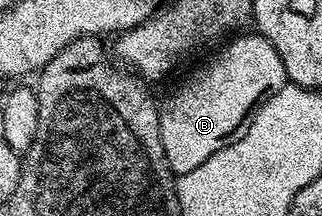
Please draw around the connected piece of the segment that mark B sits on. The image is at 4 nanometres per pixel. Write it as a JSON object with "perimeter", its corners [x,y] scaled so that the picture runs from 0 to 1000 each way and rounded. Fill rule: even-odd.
{"perimeter":[[[780,144],[770,171],[742,171],[733,190],[708,185],[693,231],[634,310],[621,338],[606,338],[596,356],[581,356],[531,435],[519,449],[519,472],[503,472],[494,505],[494,620],[500,625],[500,662],[512,681],[512,736],[525,755],[534,806],[565,810],[599,792],[599,773],[624,773],[624,755],[637,755],[637,736],[649,736],[649,718],[674,718],[674,699],[686,699],[686,681],[711,681],[724,662],[736,662],[761,625],[761,606],[773,606],[780,551],[789,542],[801,505],[848,440],[860,440],[860,421],[873,421],[879,394],[894,389],[891,333],[873,292],[873,255],[860,255],[860,236],[848,218],[848,199],[835,199],[820,171],[804,167],[801,148]]]}

